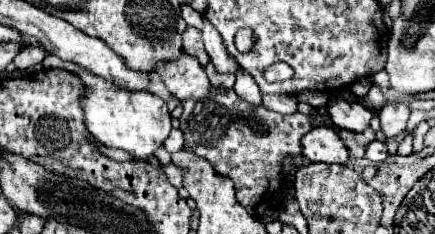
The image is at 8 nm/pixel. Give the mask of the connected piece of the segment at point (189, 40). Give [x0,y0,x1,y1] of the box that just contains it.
[182,26,210,66]

